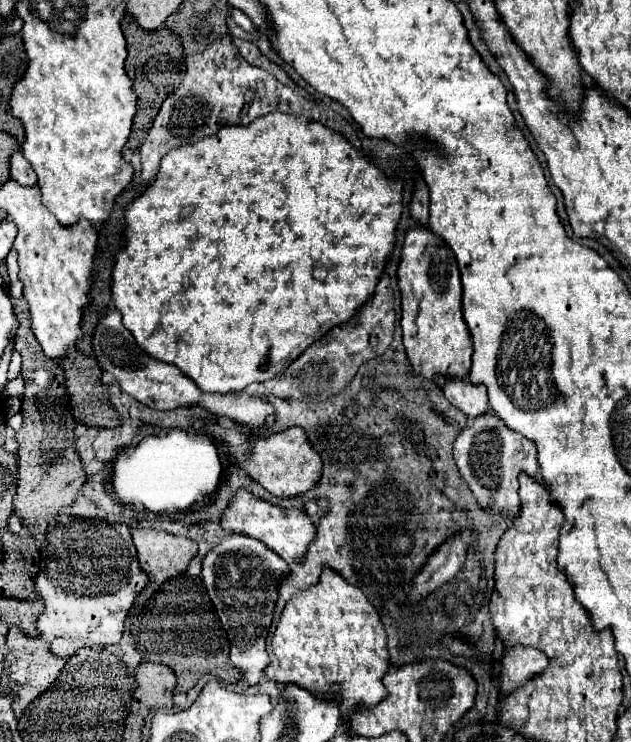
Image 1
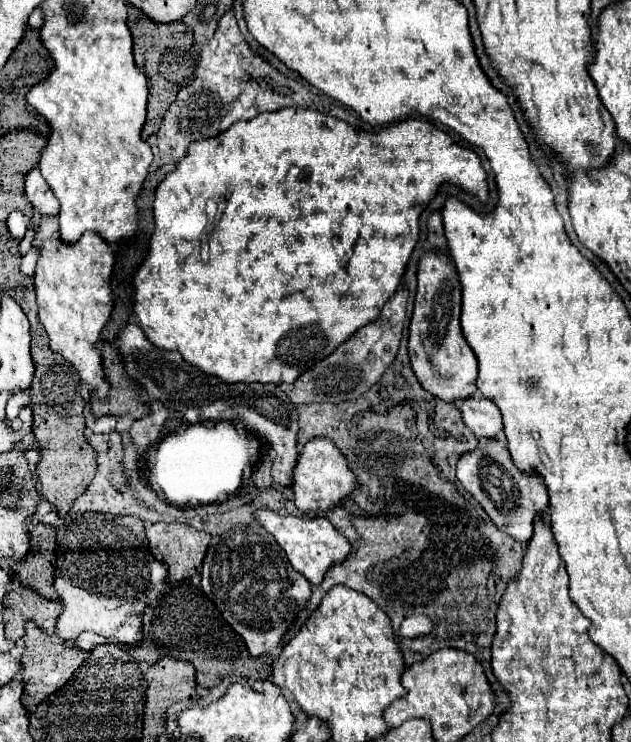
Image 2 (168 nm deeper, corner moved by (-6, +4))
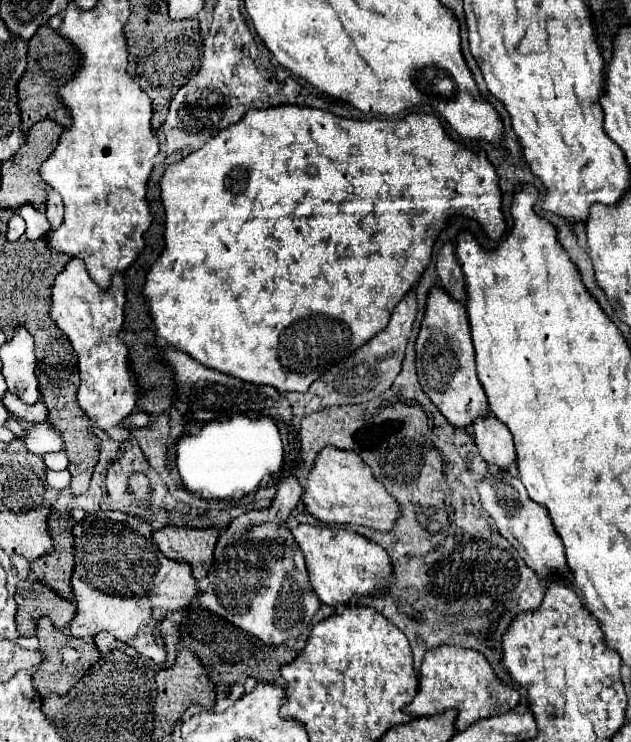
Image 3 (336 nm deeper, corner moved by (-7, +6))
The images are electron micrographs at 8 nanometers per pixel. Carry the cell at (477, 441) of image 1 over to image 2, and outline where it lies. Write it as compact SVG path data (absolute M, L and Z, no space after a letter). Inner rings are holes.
M506 438L478 440L478 446L474 450L460 454L456 478L474 496L474 500L480 502L480 506L486 510L486 514L502 532L512 534L522 544L530 540L534 516L540 516L544 512L548 504L548 492L542 476L538 476L536 472L524 474L512 462Z

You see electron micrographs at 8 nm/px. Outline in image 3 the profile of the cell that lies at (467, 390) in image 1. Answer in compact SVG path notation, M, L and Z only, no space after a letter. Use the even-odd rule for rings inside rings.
M495 416L479 418L471 428L483 460L489 466L497 468L499 472L509 472L517 458L509 428L503 426L499 420L495 420Z

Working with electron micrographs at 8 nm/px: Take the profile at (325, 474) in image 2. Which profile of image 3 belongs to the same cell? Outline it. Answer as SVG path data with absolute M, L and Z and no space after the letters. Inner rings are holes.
M323 448L307 478L303 494L307 512L325 524L359 524L371 530L389 532L401 518L399 502L385 490L385 486L373 478L371 468L355 454L337 448Z

